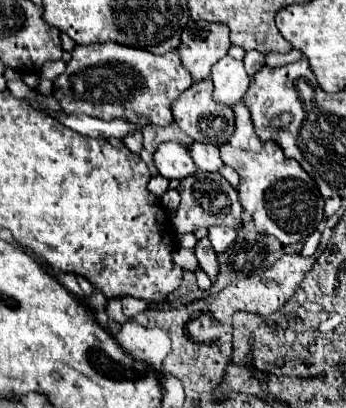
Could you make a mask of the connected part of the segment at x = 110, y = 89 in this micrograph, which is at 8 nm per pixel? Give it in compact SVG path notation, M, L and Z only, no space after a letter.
M101 43L101 45L77 45L73 49L73 59L67 63L65 73L61 73L53 81L53 95L59 99L59 105L65 115L89 115L99 119L113 119L123 117L127 121L133 121L141 127L145 125L169 125L173 121L171 115L171 103L193 85L193 79L189 71L183 67L177 53L165 53L165 55L151 55L143 49L133 49L119 43Z

